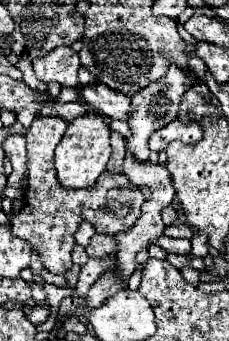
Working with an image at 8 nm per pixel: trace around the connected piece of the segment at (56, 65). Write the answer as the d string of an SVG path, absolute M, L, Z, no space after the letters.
M60 46L32 62L36 78L42 82L58 82L60 86L78 86L80 58L70 46Z

